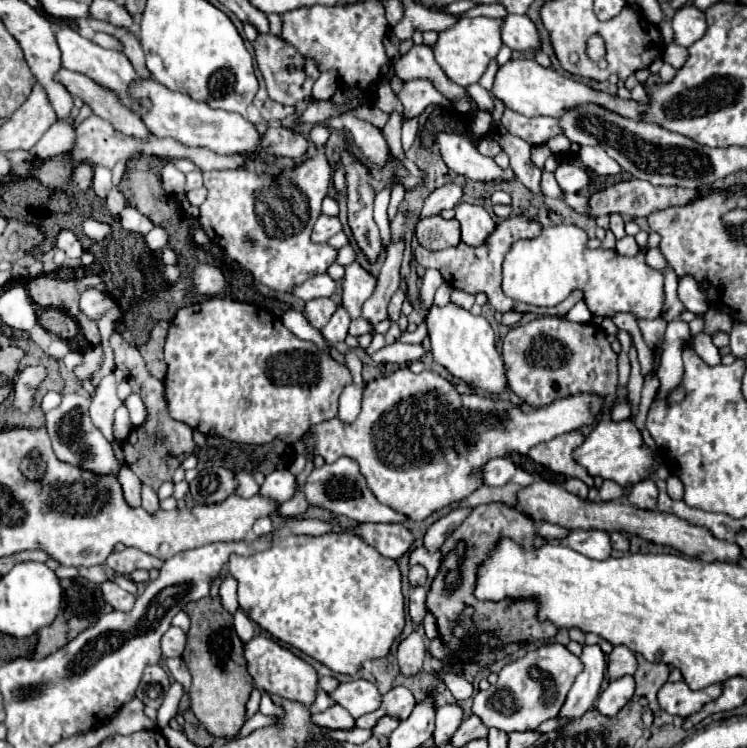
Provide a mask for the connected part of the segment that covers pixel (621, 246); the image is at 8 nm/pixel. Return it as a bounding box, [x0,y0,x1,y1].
[616,235,640,256]

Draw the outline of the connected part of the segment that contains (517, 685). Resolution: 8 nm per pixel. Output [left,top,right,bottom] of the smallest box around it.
[472,644,582,732]

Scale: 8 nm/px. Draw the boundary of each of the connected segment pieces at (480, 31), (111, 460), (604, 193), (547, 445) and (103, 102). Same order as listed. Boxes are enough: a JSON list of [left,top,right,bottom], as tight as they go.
[[434,16,504,88],[46,394,118,474],[588,178,700,218],[528,430,592,486],[58,68,148,138]]

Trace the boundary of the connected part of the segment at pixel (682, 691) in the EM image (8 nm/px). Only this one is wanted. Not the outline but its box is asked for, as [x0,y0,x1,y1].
[658,680,722,716]

